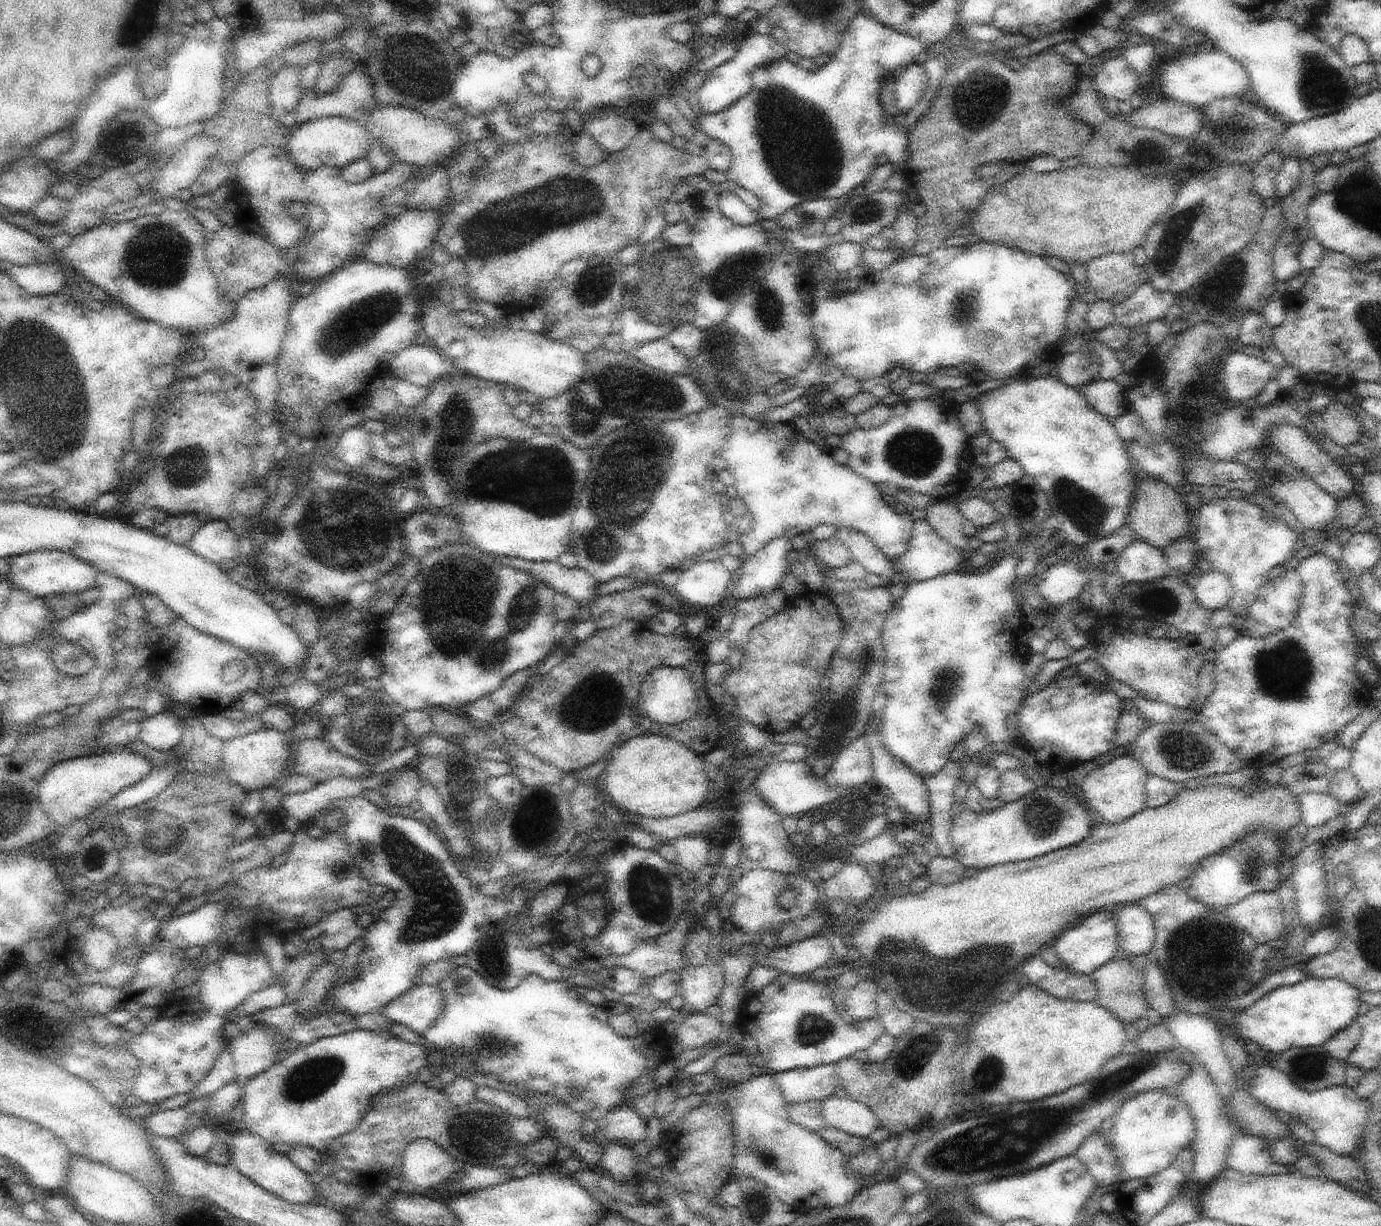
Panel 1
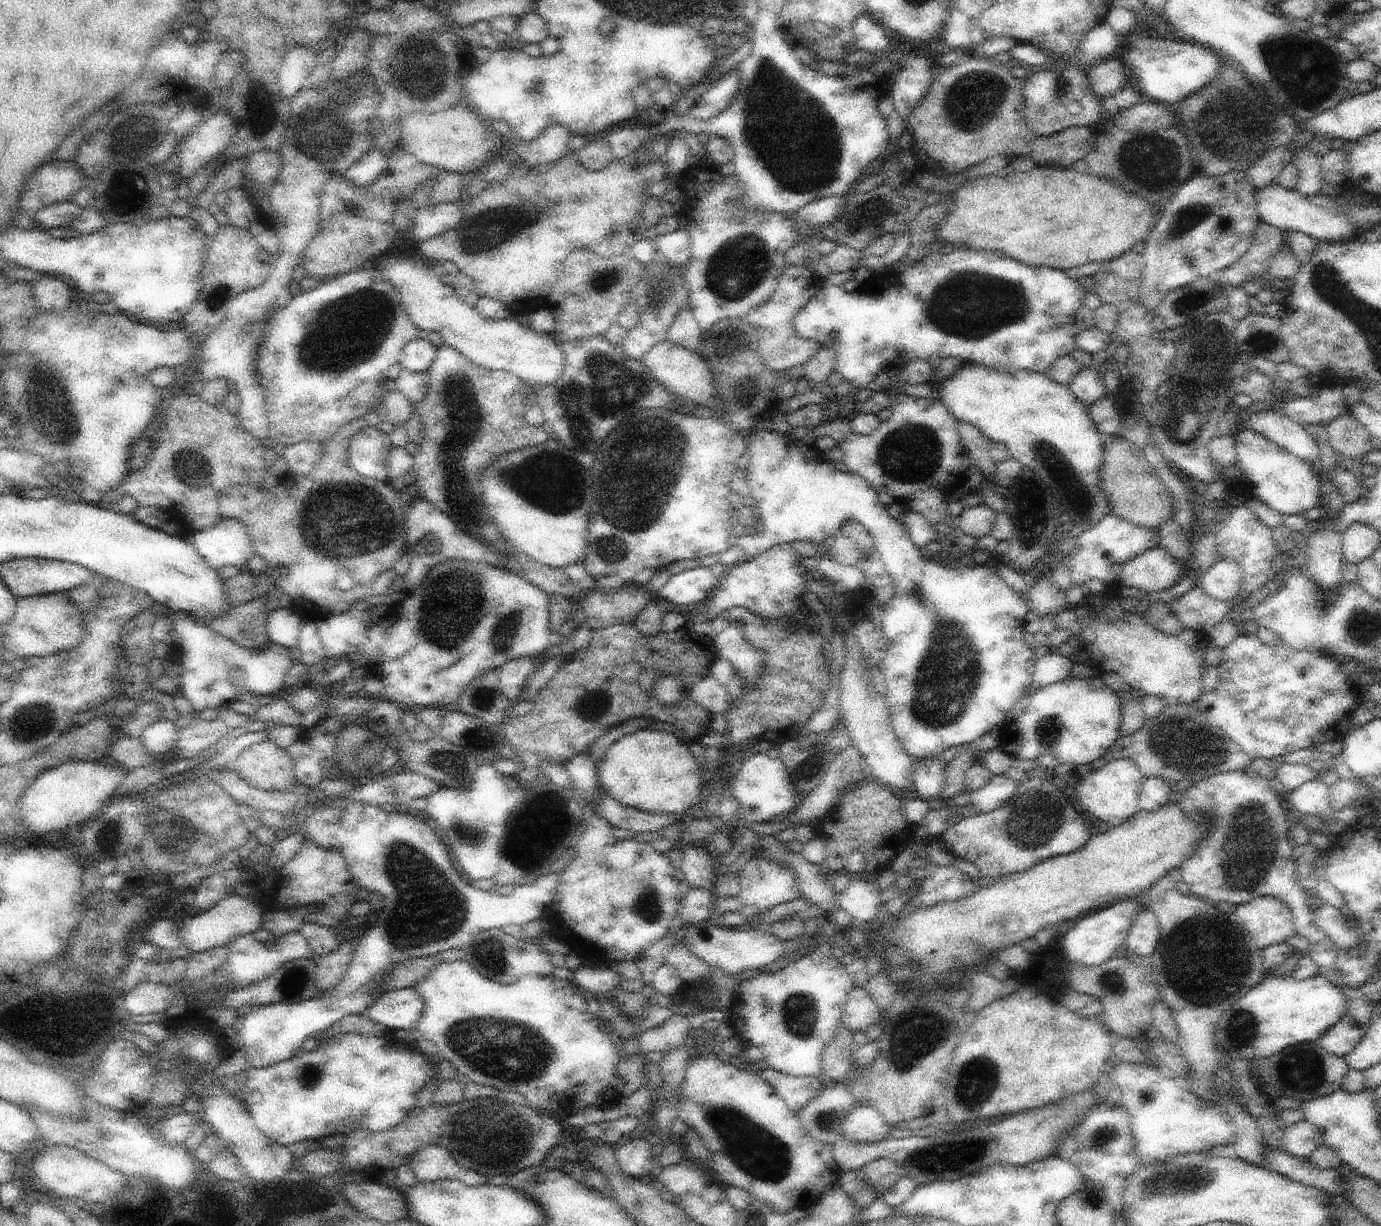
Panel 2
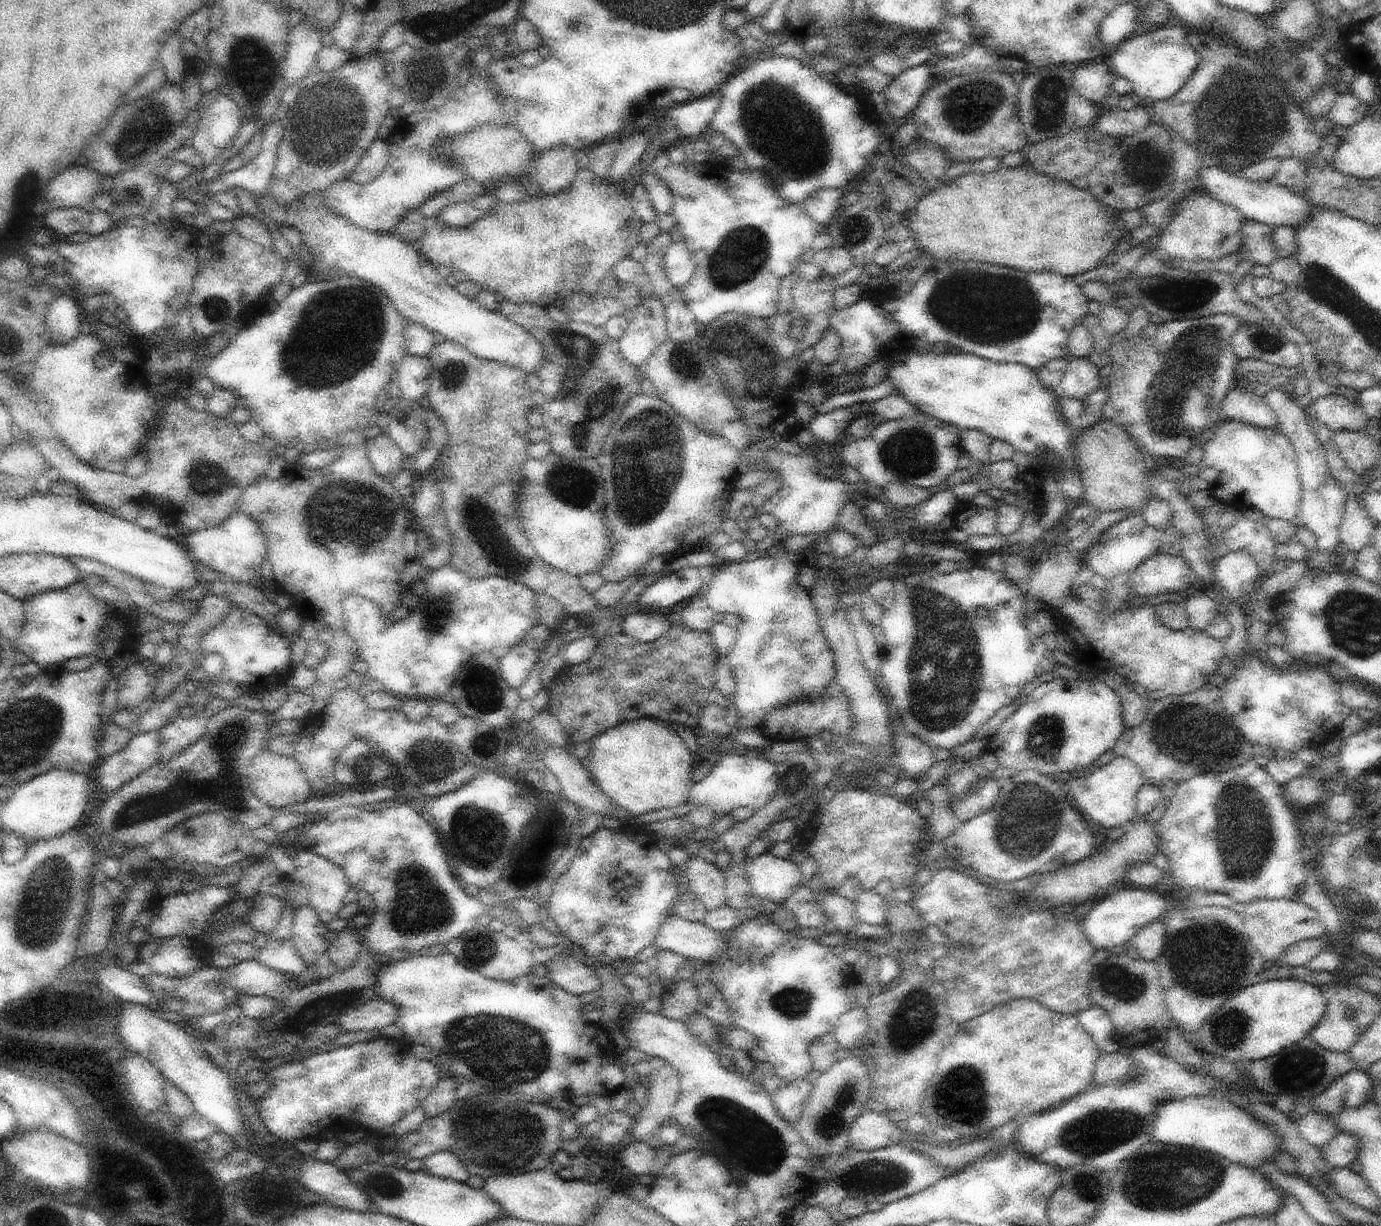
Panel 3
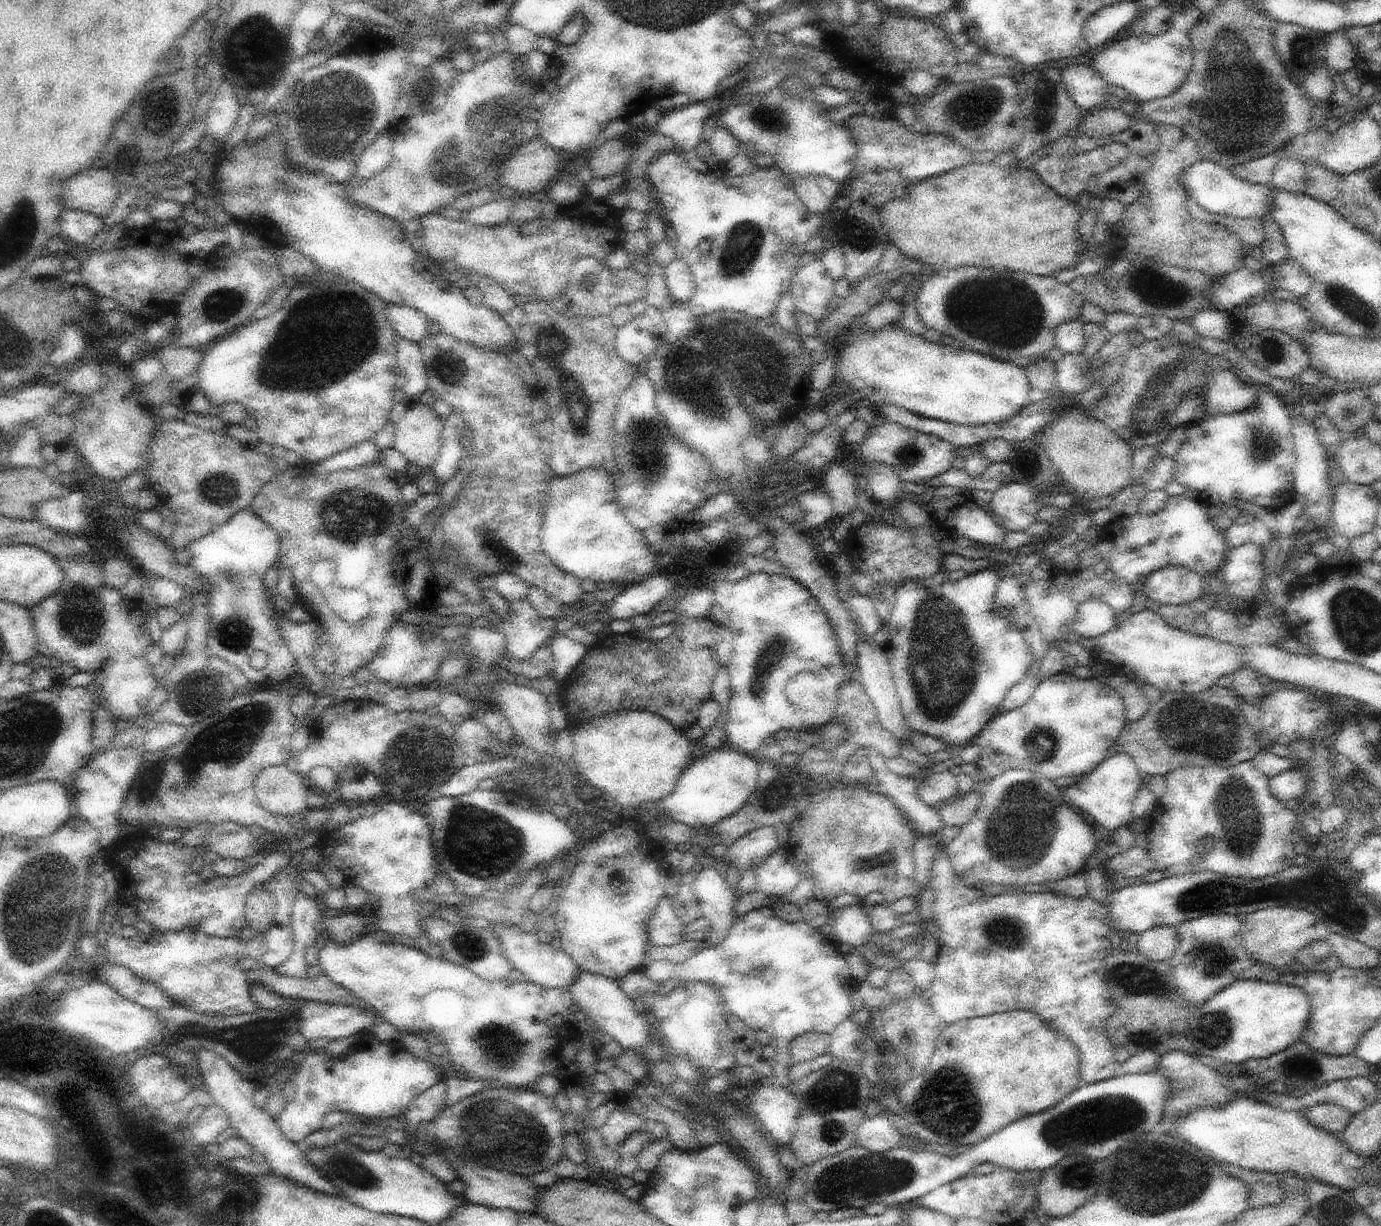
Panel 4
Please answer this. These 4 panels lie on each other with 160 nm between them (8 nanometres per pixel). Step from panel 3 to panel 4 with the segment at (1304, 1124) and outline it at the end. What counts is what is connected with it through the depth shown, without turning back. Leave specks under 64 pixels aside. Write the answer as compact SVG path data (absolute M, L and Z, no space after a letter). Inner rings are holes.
M1332 1101L1316 1103L1305 1113L1312 1124L1338 1136L1344 1132L1344 1129L1350 1124L1352 1117L1355 1115L1345 1106Z

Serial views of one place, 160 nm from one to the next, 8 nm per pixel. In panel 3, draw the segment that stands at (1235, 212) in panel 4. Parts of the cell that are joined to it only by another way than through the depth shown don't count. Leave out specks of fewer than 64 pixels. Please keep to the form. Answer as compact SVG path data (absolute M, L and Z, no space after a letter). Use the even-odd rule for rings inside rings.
M1201 168L1199 180L1199 186L1212 198L1226 206L1234 207L1248 220L1260 221L1271 227L1288 225L1293 226L1296 230L1297 226L1304 224L1309 219L1311 208L1314 207L1306 197L1301 197L1278 184L1275 178L1269 181L1252 182L1252 180L1246 180L1239 175L1229 173L1223 168Z

